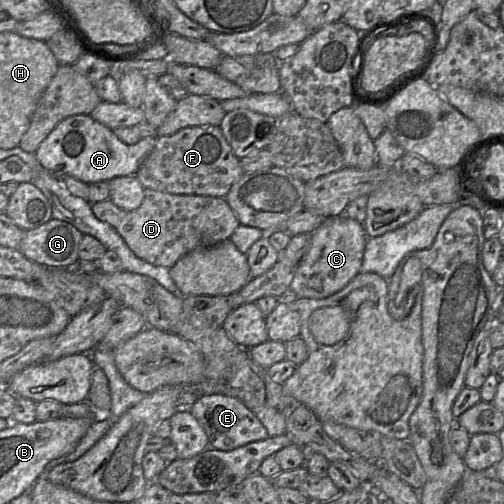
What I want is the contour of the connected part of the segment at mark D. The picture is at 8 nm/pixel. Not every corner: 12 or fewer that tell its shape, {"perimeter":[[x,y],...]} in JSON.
{"perimeter":[[146,188],[91,204],[138,258],[167,268],[240,225],[224,197]]}

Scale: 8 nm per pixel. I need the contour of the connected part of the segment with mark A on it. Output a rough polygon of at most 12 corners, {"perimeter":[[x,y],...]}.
{"perimeter":[[90,115],[59,122],[35,152],[87,184],[136,175],[157,136],[122,142]]}

